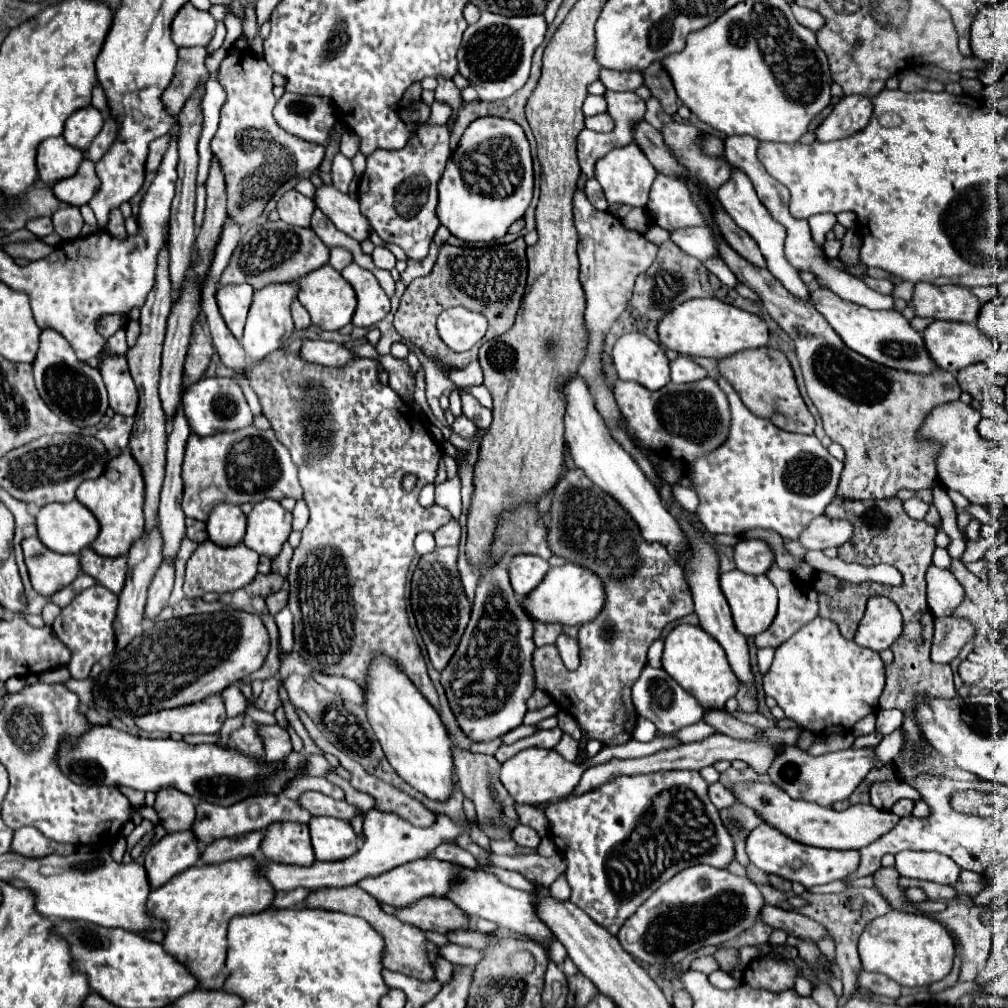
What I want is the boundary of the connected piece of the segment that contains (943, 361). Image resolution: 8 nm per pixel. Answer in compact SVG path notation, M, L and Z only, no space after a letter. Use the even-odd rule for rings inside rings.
M934 320L924 330L922 336L924 336L926 348L928 348L930 356L934 358L934 362L942 370L948 370L948 372L958 372L964 366L970 366L970 364L976 364L976 362L984 362L996 350L994 338L986 336L984 332L980 332L980 328L974 326L974 324L956 324L956 322L950 322L950 320Z

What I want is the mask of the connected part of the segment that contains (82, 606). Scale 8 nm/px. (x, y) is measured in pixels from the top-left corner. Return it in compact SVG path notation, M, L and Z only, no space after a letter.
M98 584L80 592L66 608L62 608L60 616L54 620L52 628L56 636L72 650L68 670L74 678L86 678L90 674L90 668L98 660L103 668L110 666L116 650L116 634L114 634L116 608L118 608L118 594Z

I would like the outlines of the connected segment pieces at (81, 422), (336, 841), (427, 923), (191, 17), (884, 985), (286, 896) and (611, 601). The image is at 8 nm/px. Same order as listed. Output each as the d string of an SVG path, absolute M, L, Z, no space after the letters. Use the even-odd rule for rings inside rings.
M42 330L40 350L32 368L34 368L34 380L40 398L48 406L52 406L50 410L58 418L86 428L96 426L104 418L108 410L108 396L100 370L86 368L86 364L80 362L72 352L72 346L64 338L60 338L60 334L56 334L54 330Z
M312 818L308 826L316 860L344 860L358 848L358 838L344 820Z
M426 896L416 900L416 904L398 908L396 916L402 922L412 924L424 932L432 930L440 934L446 934L448 930L456 928L468 928L470 922L470 918L464 912L460 912L456 904L452 904L448 898L436 898L436 896Z
M186 2L172 20L172 40L176 46L208 46L214 36L216 20L210 12L202 12Z
M866 970L858 972L858 988L870 990L874 994L882 994L882 996L890 996L890 998L898 998L900 996L900 984L896 984L894 980L890 980L884 974L868 974Z
M296 888L296 890L290 890L290 892L276 892L272 904L276 908L294 908L294 906L304 904L304 898L308 896L308 892L310 890L306 890L306 888Z
M580 468L566 470L564 476L556 482L546 530L546 542L554 556L562 556L572 564L580 564L582 568L588 568L602 578L606 602L600 614L588 624L582 624L578 630L580 666L574 672L570 672L562 664L562 658L558 650L554 650L554 646L542 646L534 650L532 664L536 688L548 692L552 700L560 706L560 710L572 714L578 720L580 728L588 732L588 738L596 738L604 746L626 744L632 738L632 730L636 724L636 710L630 698L630 688L646 666L646 652L650 644L660 638L668 622L674 622L694 612L688 582L684 582L682 592L684 570L680 564L676 564L676 560L672 560L672 556L668 556L668 550L662 544L644 542L640 536L640 528L636 528L636 522L624 512L624 508L620 508L620 504L616 504L612 496L596 488L596 484L592 484L592 480L588 480Z

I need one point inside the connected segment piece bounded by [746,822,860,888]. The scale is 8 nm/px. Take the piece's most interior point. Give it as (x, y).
(768, 848)

